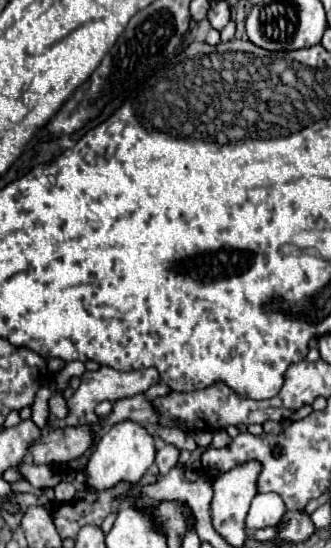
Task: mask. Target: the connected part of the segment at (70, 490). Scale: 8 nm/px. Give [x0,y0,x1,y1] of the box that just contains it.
[54,480,76,502]

